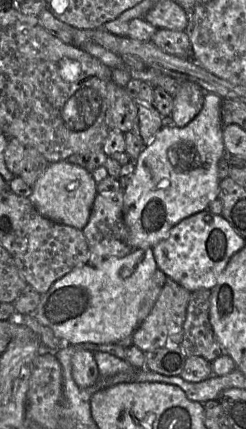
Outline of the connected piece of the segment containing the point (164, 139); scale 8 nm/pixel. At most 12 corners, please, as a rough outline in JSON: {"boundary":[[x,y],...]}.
{"boundary":[[223,98],[164,125],[124,189],[134,249],[218,197]]}

